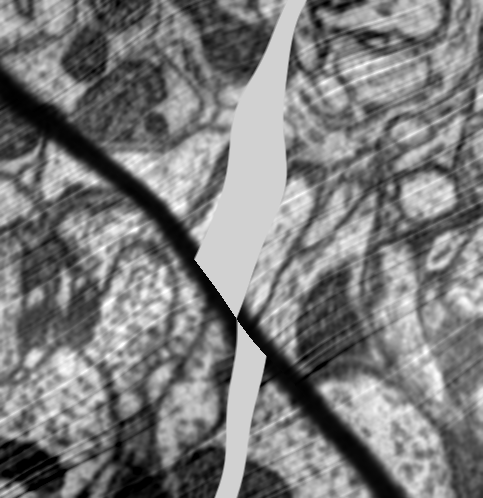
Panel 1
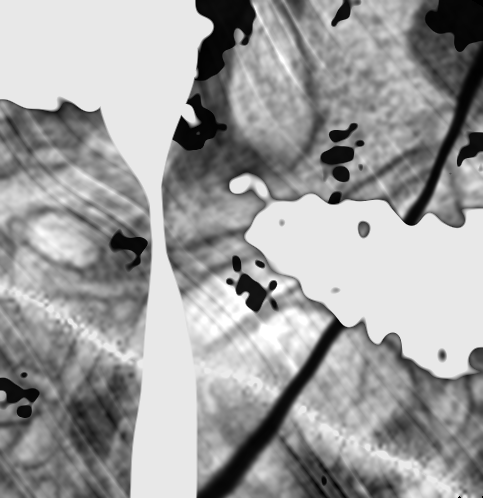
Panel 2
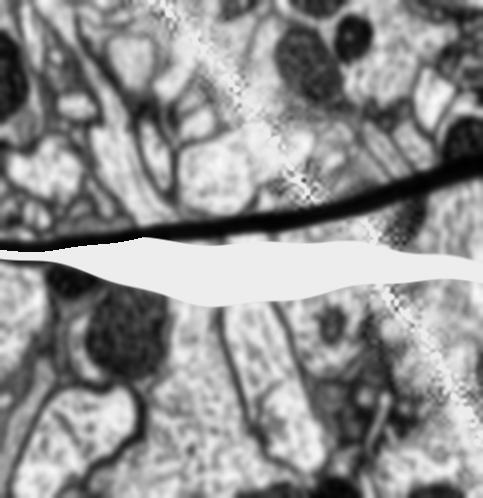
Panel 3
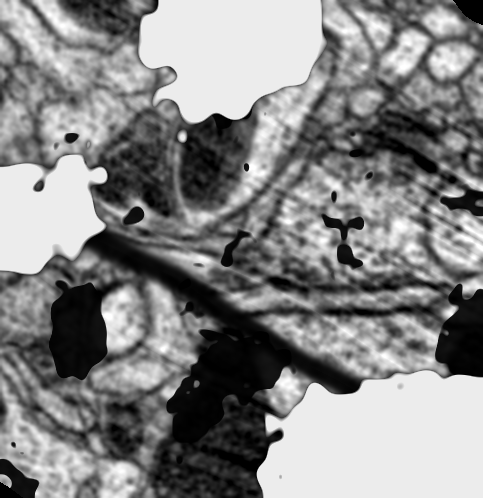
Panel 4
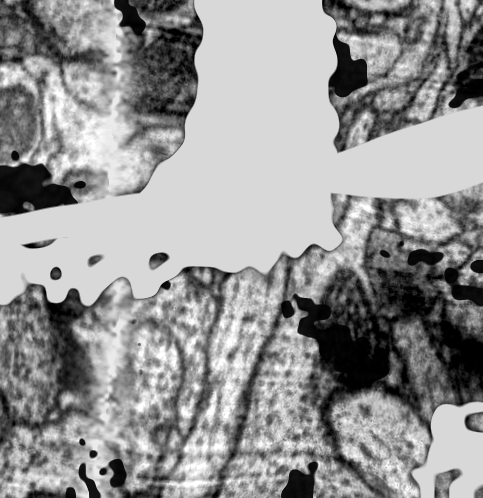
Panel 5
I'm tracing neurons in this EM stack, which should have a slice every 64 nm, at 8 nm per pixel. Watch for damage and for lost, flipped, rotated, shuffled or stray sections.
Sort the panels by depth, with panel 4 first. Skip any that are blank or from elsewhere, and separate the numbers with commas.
4, 2, 1, 5, 3

